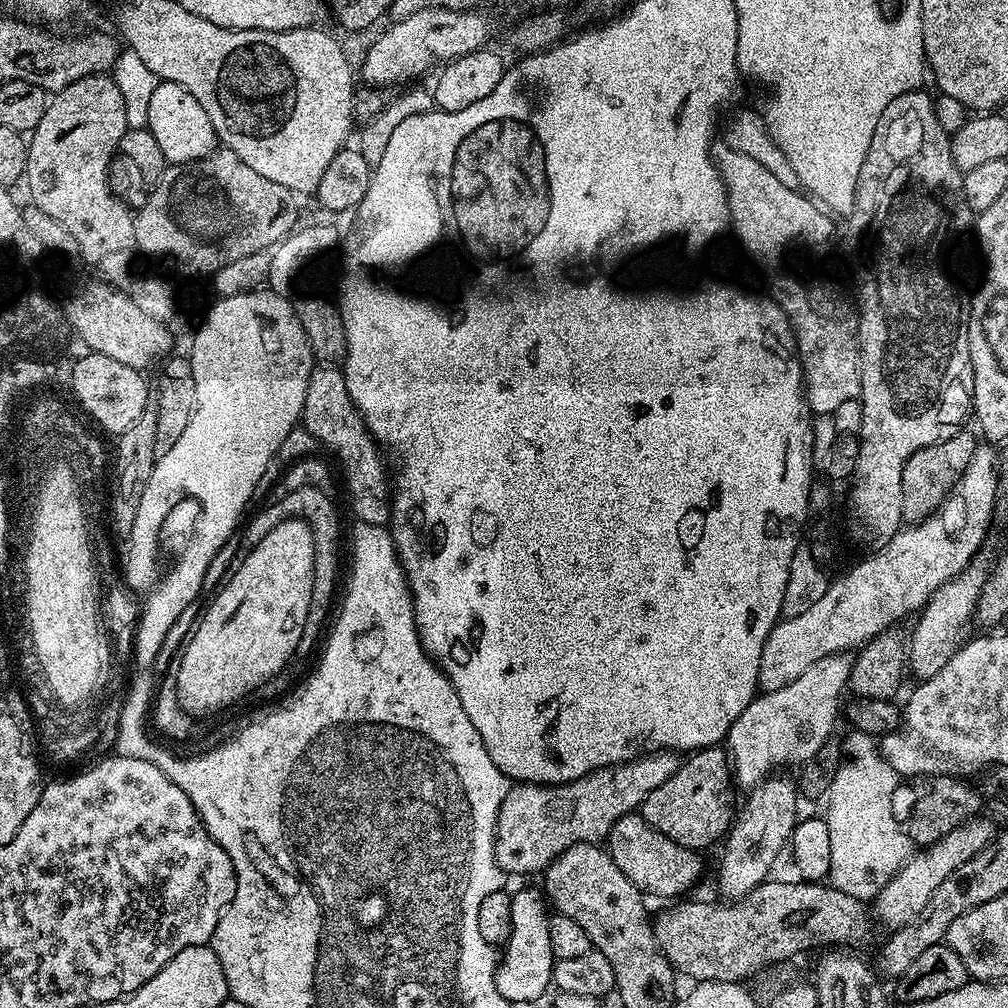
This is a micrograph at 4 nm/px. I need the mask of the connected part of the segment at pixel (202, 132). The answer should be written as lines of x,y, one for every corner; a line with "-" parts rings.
161,80
149,102
149,120
146,127
150,134
154,134
169,165
201,160
217,151
218,141
214,126
210,124
210,118
206,115
206,110
202,110
198,98
194,98
194,94
186,90
186,86
178,86
178,82
173,80

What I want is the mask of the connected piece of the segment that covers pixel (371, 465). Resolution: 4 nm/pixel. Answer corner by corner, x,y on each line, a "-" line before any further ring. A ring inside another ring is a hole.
313,367
306,386
302,427
314,436
317,445
324,447
325,444
330,451
336,452
343,478
381,480
386,475
384,464
380,461
381,449
369,432
360,411
354,406
350,390
346,390
346,378
339,367

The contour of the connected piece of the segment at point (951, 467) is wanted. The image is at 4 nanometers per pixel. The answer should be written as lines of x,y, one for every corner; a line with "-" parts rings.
961,430
954,434
954,438
946,438
946,442
920,448
908,459
902,470
902,514
909,525
920,523
940,507
941,502
970,466
977,447
978,441
968,430

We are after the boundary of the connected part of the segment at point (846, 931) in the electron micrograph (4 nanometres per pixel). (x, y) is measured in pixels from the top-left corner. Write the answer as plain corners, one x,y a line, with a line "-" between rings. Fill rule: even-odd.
769,878
742,900
719,902
720,904
707,904
704,900
692,900
689,904
673,903
676,904
673,908
666,909
654,920
660,953
671,962
673,969
681,977
689,976
689,981
739,984
747,981
747,976
758,971
760,967
766,968
770,964
792,960
795,956
810,951
815,944
828,944
824,946
860,944
871,934
873,921
870,919
869,905
865,901
850,898
850,894
842,894
842,890
833,888
828,882
792,880

